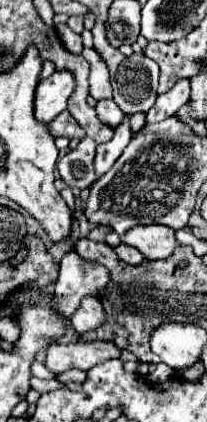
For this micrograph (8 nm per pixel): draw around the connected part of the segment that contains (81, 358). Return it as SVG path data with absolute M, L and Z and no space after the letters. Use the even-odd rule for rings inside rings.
M93 341L93 343L59 343L59 345L51 345L49 353L47 353L47 363L45 367L53 373L63 373L69 369L81 369L81 371L89 371L93 365L105 361L105 359L113 359L119 357L119 349L117 345L109 343L109 341Z

